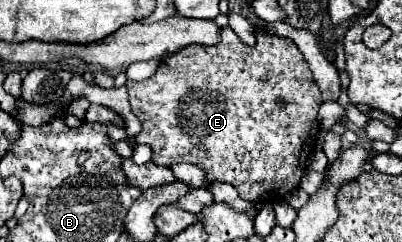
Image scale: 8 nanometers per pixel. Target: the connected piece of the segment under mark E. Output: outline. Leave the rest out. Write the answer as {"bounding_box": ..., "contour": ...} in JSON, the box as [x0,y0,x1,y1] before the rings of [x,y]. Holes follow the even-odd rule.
{"bounding_box":[127,26,321,202],"contour":[[[227,26],[221,30],[221,44],[201,48],[189,46],[179,54],[167,56],[151,78],[143,82],[127,82],[127,92],[131,110],[143,124],[135,142],[151,146],[151,162],[159,166],[193,162],[209,176],[209,180],[231,184],[247,202],[257,202],[261,198],[283,200],[291,190],[297,190],[301,176],[307,170],[309,154],[317,144],[317,110],[321,106],[321,92],[297,44],[287,38],[257,34],[257,44],[249,48]],[[279,98],[283,98],[287,106],[279,106]]]}

